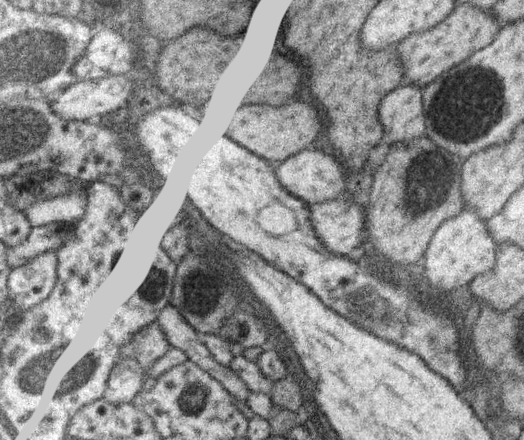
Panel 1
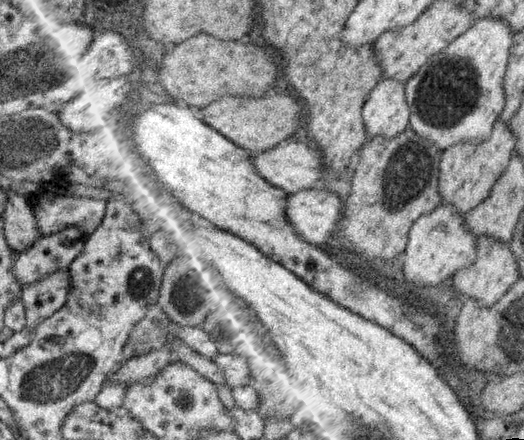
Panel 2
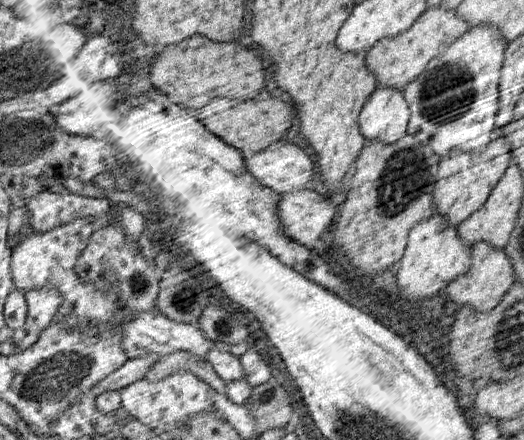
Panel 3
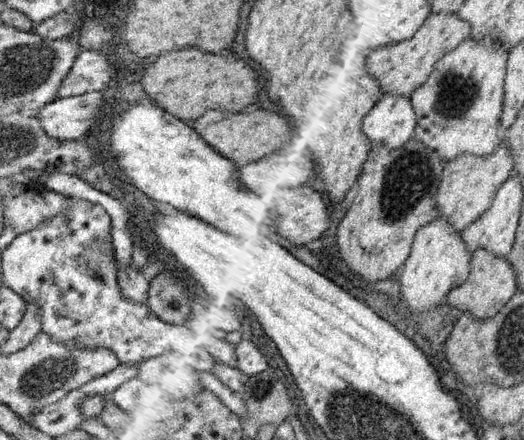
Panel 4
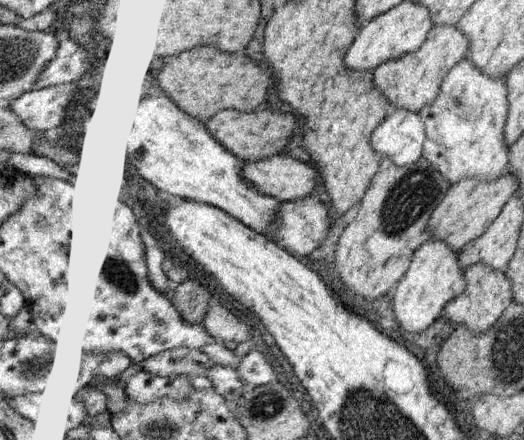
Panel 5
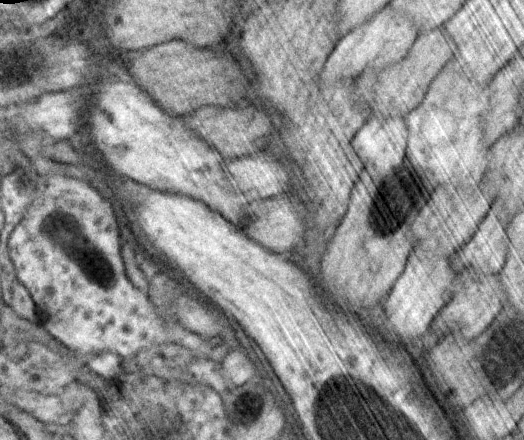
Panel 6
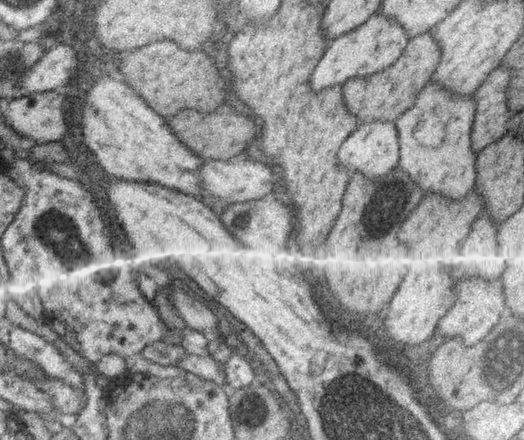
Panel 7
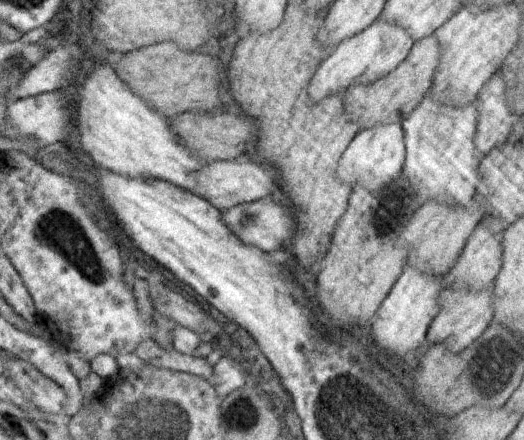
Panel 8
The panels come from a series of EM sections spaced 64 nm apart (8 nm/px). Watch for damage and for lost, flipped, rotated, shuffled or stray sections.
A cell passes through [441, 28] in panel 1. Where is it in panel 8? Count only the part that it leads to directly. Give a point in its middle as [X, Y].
[391, 102]

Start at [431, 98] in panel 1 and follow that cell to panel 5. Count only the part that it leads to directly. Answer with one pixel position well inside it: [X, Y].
[466, 138]

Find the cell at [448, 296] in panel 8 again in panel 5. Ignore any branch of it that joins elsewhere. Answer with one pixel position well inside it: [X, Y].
[489, 294]

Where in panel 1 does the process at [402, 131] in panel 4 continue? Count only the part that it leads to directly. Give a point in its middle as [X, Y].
[403, 113]

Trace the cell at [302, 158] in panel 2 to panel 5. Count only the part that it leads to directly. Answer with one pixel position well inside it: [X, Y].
[286, 179]

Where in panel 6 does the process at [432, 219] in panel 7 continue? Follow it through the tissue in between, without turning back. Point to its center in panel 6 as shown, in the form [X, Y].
[455, 213]

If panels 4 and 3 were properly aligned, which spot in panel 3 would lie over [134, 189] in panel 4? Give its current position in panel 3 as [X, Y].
[142, 187]

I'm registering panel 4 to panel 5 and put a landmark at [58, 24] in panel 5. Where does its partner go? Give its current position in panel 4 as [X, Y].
[68, 33]

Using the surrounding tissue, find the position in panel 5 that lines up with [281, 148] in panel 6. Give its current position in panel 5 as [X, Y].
[295, 152]

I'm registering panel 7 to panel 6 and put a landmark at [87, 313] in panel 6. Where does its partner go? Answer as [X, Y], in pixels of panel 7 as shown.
[93, 313]

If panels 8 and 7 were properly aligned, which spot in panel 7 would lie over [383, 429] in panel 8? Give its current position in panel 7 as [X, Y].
[389, 429]

